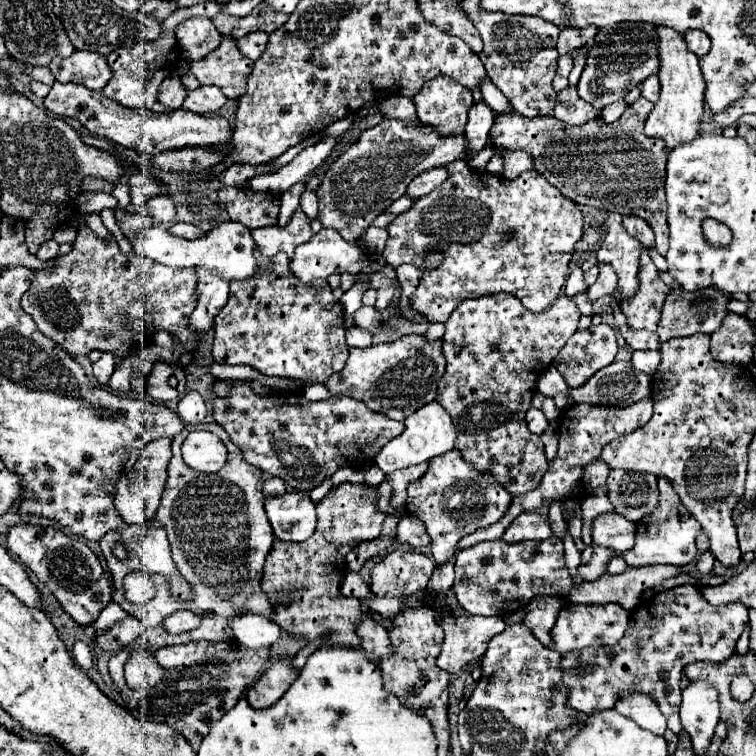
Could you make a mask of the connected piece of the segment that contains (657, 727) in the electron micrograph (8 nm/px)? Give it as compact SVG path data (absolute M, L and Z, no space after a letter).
M630 694L618 700L616 710L650 732L656 732L660 736L666 732L666 718L658 710L656 702L646 694Z

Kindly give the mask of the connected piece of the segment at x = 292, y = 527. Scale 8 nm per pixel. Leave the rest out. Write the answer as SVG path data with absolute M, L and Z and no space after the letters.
M286 492L282 496L270 496L264 498L264 510L268 516L268 522L274 530L274 536L280 540L292 540L292 542L304 542L312 536L316 528L316 510L314 502L304 492Z

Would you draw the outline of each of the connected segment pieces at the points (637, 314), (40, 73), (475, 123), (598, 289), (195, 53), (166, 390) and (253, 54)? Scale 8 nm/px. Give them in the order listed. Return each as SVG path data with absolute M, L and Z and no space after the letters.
M642 248L640 252L638 284L638 292L632 298L622 300L622 313L632 330L656 332L660 308L664 304L664 296L668 294L668 286L658 278L658 270L650 260L646 248Z
M24 66L24 72L26 72L28 76L32 76L34 80L44 82L44 84L48 84L48 86L54 82L54 76L52 76L52 72L50 72L48 66L44 66L44 68L28 68L28 66Z
M478 102L470 108L468 112L468 124L466 124L466 156L474 158L488 142L488 132L494 124L494 114L492 110L484 104Z
M598 264L600 268L600 276L598 280L588 288L588 296L590 300L598 300L600 296L606 296L606 294L614 294L616 290L616 284L618 284L618 276L614 272L614 268L610 264Z
M188 18L184 24L176 26L176 40L180 46L182 60L196 62L214 52L220 42L222 34L208 18Z
M156 360L154 366L152 366L152 372L148 374L148 384L146 384L146 394L154 400L160 400L160 402L168 402L168 400L174 400L178 398L178 390L168 386L168 376L172 374L172 368L162 362L162 360Z
M250 32L242 38L236 40L236 48L250 60L258 60L266 48L266 42L268 42L268 34L264 32Z

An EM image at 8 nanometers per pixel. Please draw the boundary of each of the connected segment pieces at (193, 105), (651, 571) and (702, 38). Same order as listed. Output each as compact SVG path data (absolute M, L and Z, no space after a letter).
M198 86L184 98L184 108L196 114L214 114L224 106L224 102L226 96L218 86Z
M654 564L654 566L642 566L642 568L628 568L622 574L608 574L604 572L600 578L592 580L592 582L580 582L580 584L572 584L570 594L566 596L566 602L576 604L607 604L613 602L620 604L624 610L632 612L638 606L638 596L640 592L660 586L662 582L666 582L668 578L676 578L676 576L694 576L692 572L684 572L678 566L664 566L664 564Z
M686 30L684 40L686 40L688 48L690 48L698 58L706 56L708 50L710 50L710 38L706 36L706 32L700 32L700 30Z

